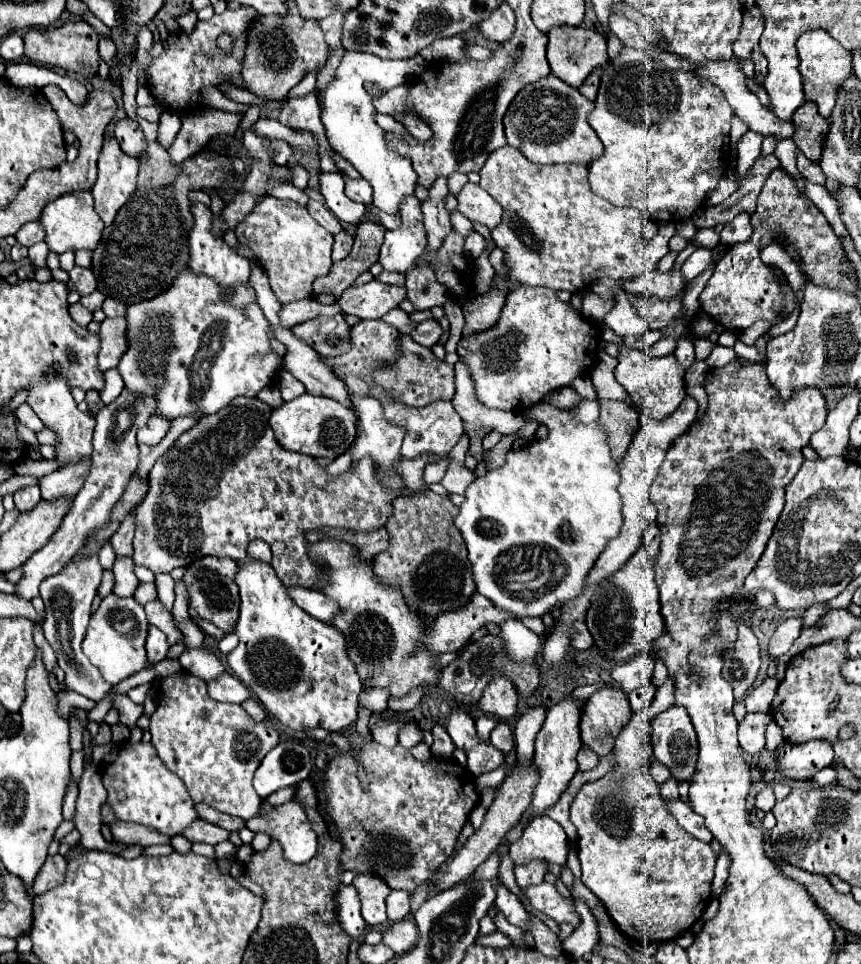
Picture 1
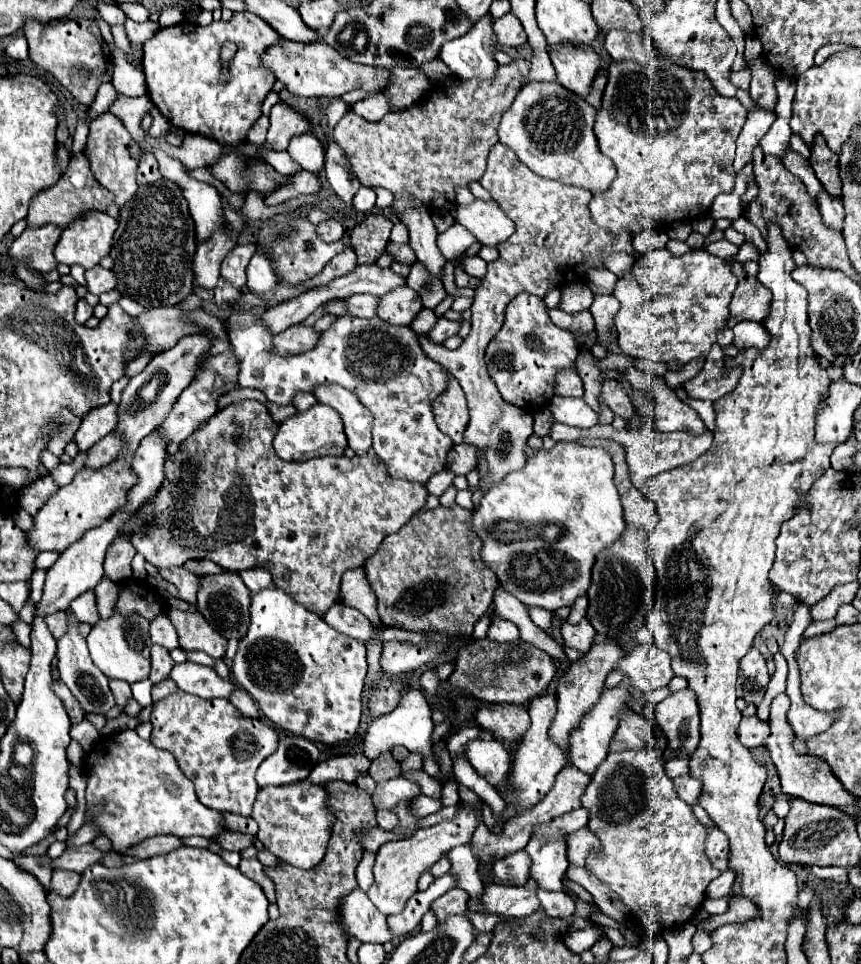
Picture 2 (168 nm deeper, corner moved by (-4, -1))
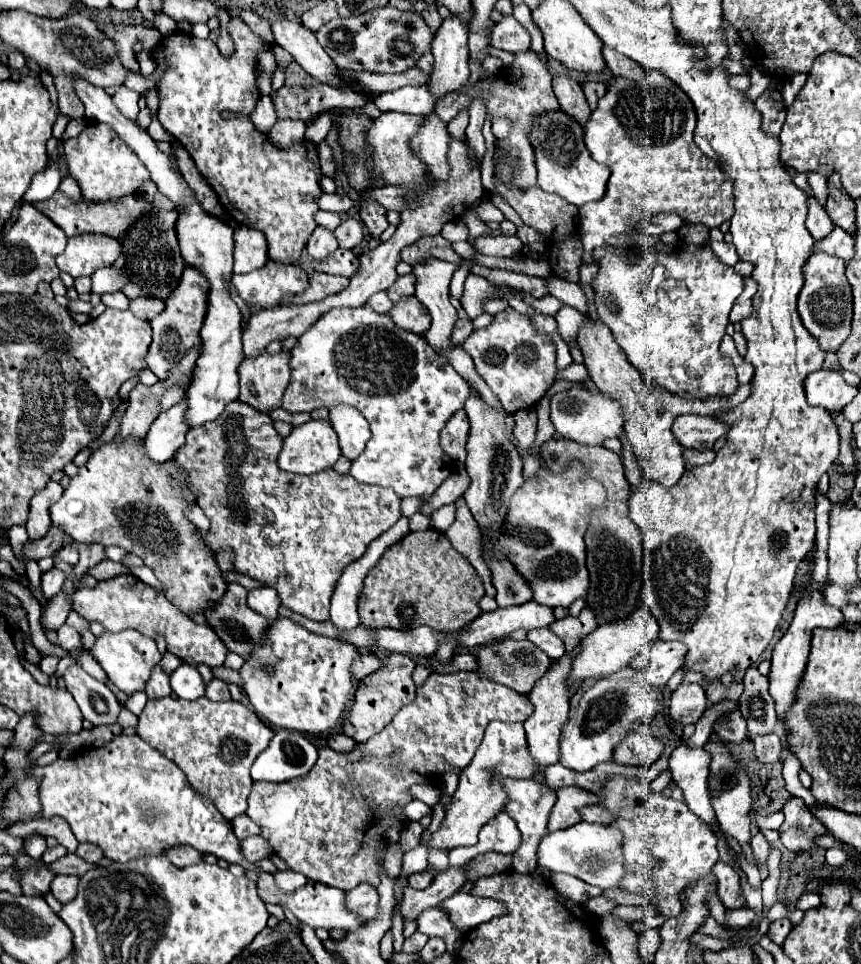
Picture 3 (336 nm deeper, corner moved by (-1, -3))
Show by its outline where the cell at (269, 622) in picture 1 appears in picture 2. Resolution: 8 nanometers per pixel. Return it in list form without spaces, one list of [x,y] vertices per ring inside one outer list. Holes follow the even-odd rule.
[[[271,585],[251,595],[251,625],[247,635],[239,641],[239,651],[233,659],[235,681],[257,703],[263,715],[277,727],[305,737],[313,743],[337,743],[351,739],[361,721],[361,691],[367,673],[365,645],[335,629],[331,629],[317,613],[299,605],[287,591]]]

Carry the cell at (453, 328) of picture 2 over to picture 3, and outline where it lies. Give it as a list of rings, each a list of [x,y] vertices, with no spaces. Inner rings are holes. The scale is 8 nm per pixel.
[[[458,319],[456,327],[454,327],[454,333],[452,333],[452,341],[462,345],[462,343],[470,337],[470,333],[472,333],[472,331],[474,331],[474,327],[472,327],[472,321],[470,321],[470,319],[466,319],[466,321]]]

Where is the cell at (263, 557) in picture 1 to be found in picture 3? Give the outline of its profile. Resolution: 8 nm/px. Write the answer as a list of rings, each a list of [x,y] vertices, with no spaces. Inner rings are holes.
[[[262,587],[262,589],[252,589],[248,593],[248,607],[252,607],[256,613],[264,615],[266,619],[276,619],[276,609],[280,607],[280,597],[274,589]]]

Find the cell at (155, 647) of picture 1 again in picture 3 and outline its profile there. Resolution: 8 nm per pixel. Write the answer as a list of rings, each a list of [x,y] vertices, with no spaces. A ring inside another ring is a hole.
[[[156,665],[150,681],[146,683],[146,695],[148,695],[148,699],[162,699],[162,697],[168,697],[170,693],[172,693],[170,677]]]

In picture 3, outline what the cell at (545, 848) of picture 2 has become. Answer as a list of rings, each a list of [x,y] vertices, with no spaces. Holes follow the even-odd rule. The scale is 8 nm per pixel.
[[[562,787],[556,791],[558,799],[556,805],[552,807],[548,829],[566,829],[572,827],[574,823],[580,823],[580,809],[586,805],[600,805],[602,797],[592,791],[580,791],[580,787]]]

